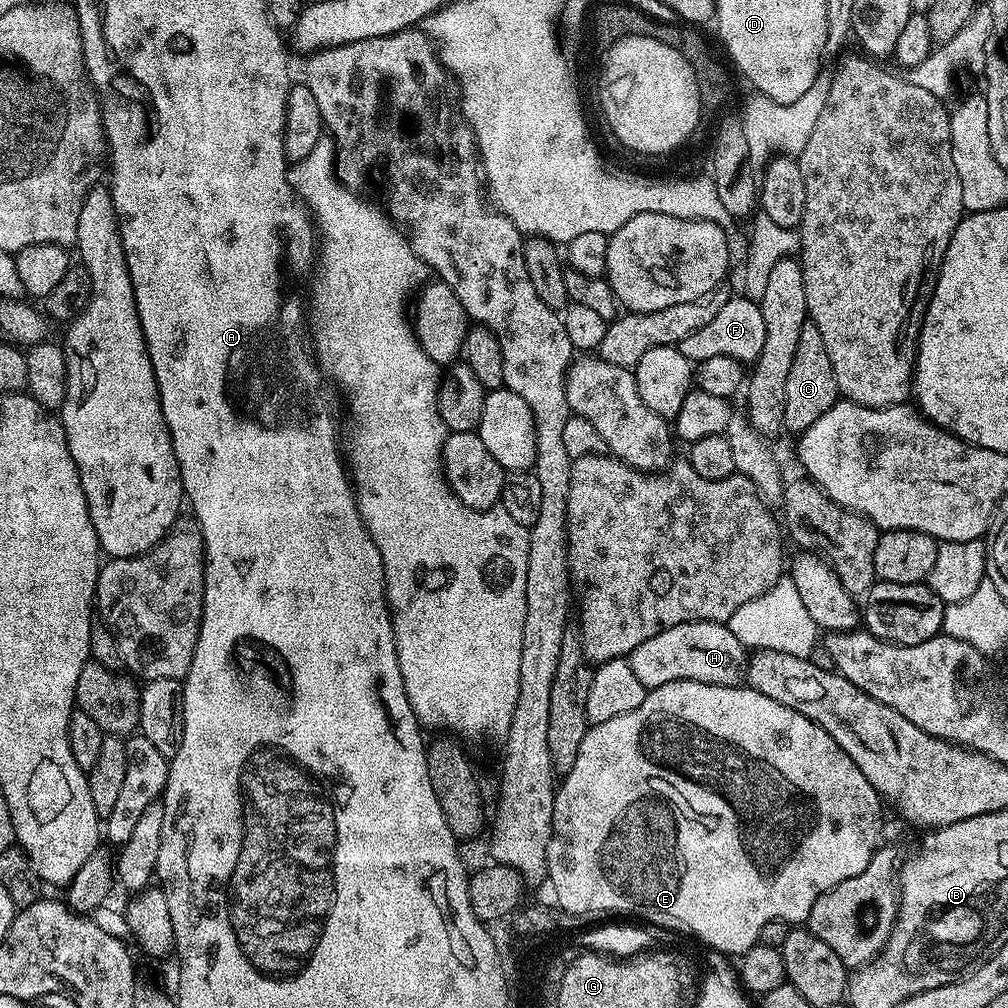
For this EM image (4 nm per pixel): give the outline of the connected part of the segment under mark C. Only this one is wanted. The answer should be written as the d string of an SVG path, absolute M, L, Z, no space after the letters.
M810 322L802 326L802 334L798 334L798 347L794 349L794 362L790 362L790 374L786 374L786 394L784 401L783 431L799 434L805 432L830 406L836 403L838 393L834 382L834 370L830 366L830 357L826 355L826 346L822 343L822 334L818 334L818 326Z

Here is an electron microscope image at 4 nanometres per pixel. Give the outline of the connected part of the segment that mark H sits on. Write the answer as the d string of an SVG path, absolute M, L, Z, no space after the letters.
M692 620L688 624L670 626L654 634L654 638L646 638L626 659L645 690L679 680L735 685L739 681L736 679L739 676L741 679L746 672L746 650L742 642L730 634L727 623L715 620Z

